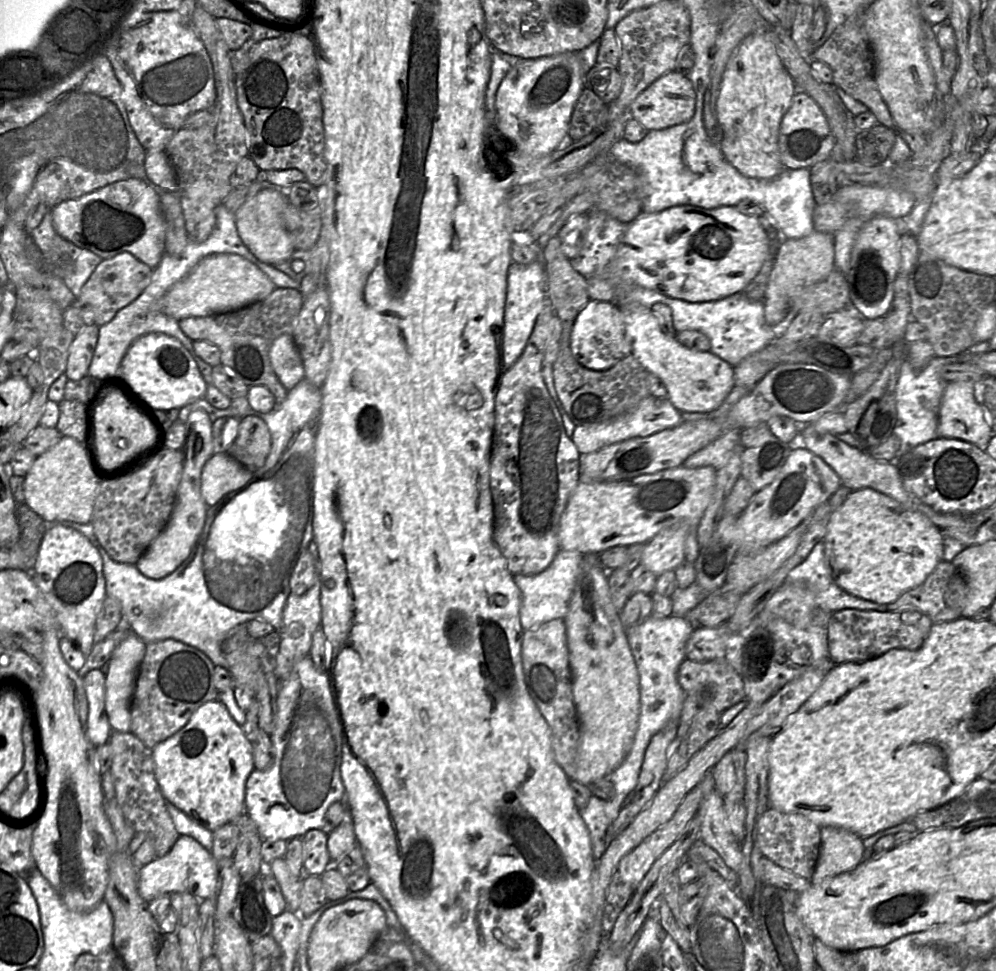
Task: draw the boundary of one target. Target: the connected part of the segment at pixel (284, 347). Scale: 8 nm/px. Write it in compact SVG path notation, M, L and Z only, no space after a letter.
M283 334L272 342L269 359L275 374L287 391L305 378L301 355L290 334Z

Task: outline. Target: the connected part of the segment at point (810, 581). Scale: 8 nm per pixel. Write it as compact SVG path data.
M824 541L818 542L806 559L790 571L786 581L804 583L815 594L817 604L832 614L845 609L888 612L884 604L851 595L835 583L826 565Z

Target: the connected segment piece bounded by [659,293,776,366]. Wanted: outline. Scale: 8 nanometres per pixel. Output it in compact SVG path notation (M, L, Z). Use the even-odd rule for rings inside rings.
M742 293L708 302L687 302L661 294L659 303L671 309L673 326L677 333L684 330L702 332L710 340L710 351L732 366L761 350L776 338L772 327L765 322L763 302L749 300Z

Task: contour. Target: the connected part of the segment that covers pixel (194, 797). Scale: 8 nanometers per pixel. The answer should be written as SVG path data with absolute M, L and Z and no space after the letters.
M222 702L201 705L182 729L152 749L152 755L155 778L165 800L197 824L213 832L245 812L246 782L255 769L252 743Z

